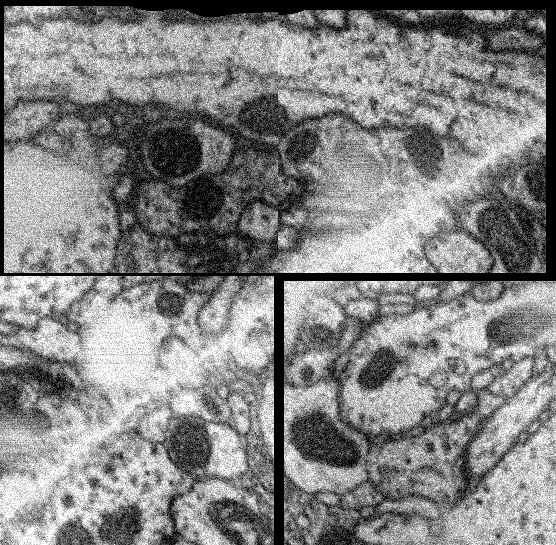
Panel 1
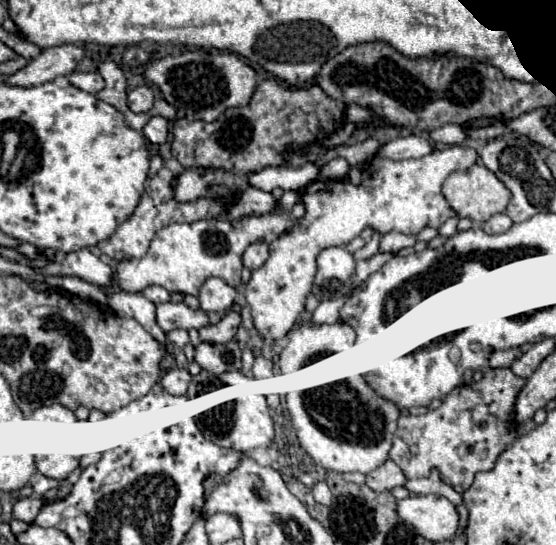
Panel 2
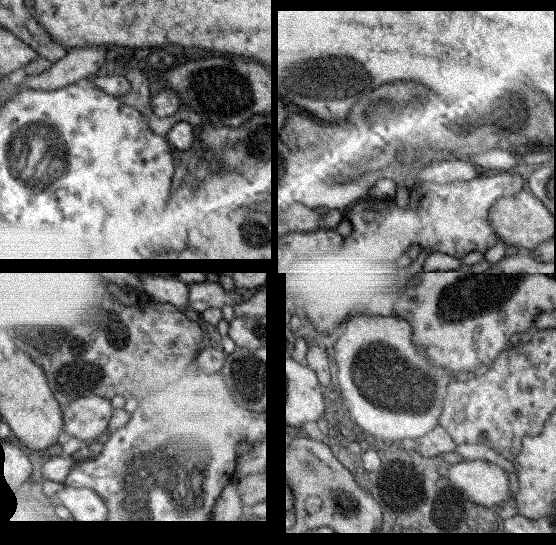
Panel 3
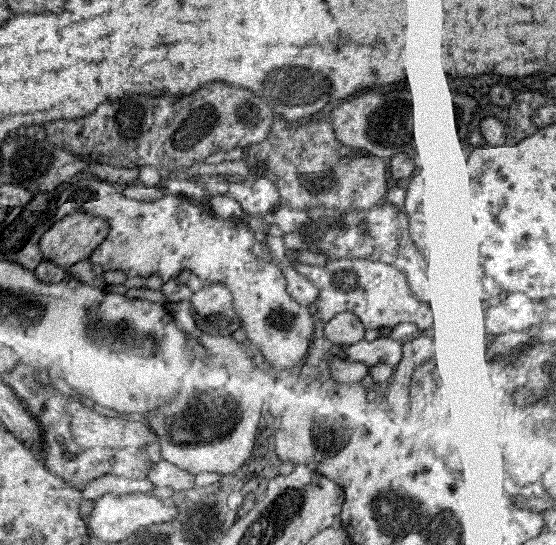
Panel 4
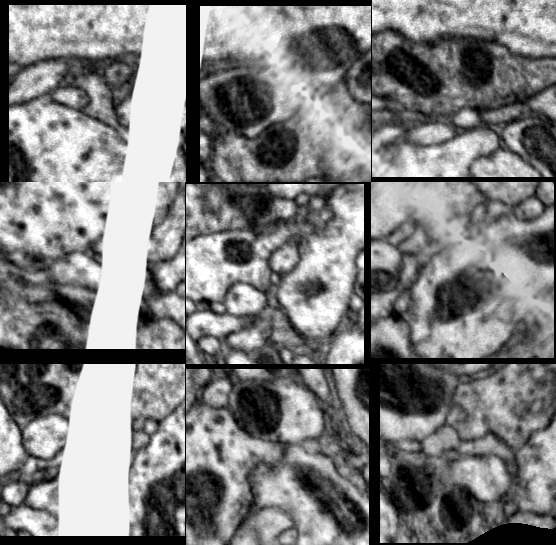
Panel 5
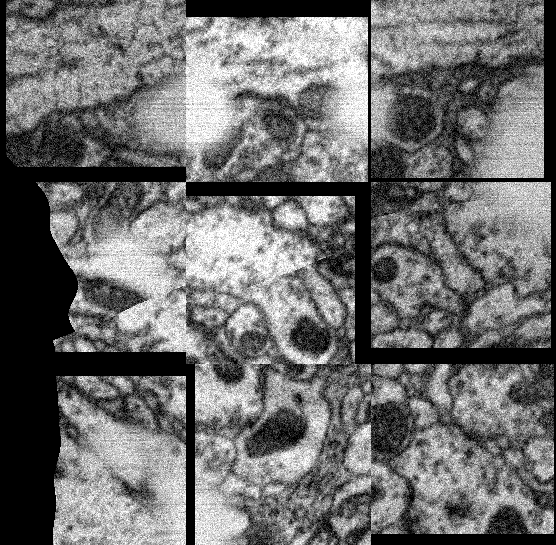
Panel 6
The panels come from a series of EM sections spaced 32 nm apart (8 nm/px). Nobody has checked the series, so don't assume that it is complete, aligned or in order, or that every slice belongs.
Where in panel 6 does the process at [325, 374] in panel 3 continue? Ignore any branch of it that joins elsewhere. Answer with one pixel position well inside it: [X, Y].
[349, 403]

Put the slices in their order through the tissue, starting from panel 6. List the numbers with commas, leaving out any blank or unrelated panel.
6, 1, 4, 5, 2, 3

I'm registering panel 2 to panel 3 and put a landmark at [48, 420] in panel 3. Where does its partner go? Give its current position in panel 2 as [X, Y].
[19, 460]

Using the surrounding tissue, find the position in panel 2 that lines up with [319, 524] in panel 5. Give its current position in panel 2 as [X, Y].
[265, 537]

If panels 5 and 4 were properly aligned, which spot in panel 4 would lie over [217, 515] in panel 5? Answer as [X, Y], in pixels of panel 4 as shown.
[375, 532]

